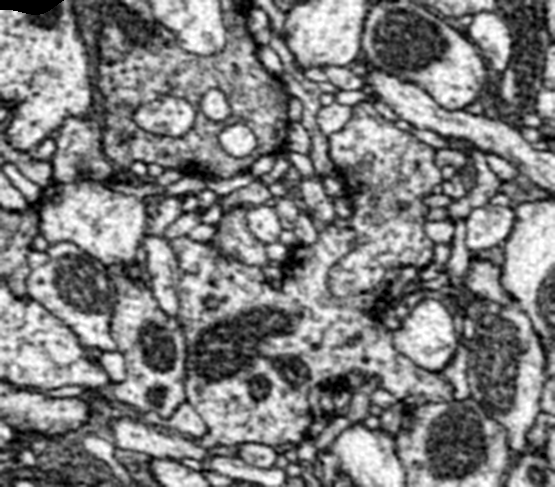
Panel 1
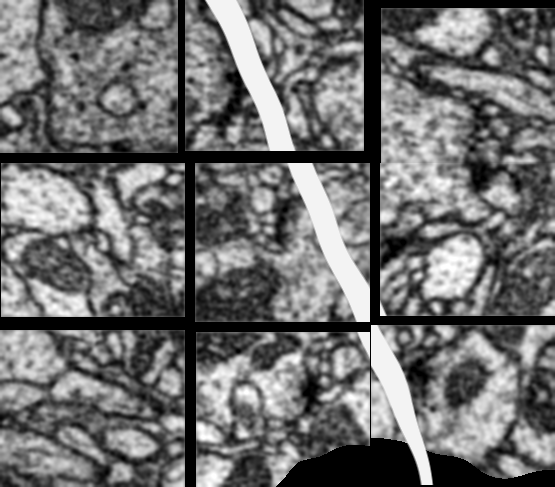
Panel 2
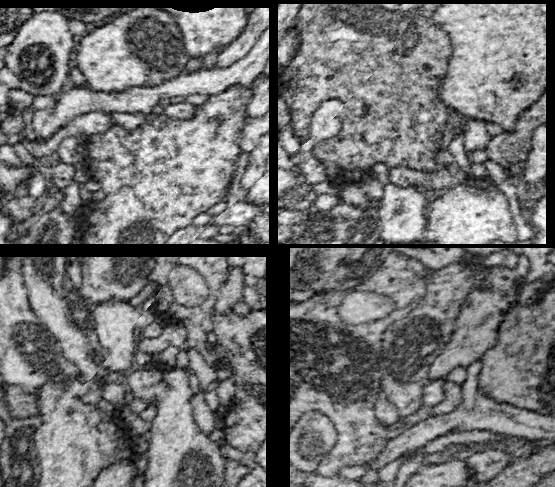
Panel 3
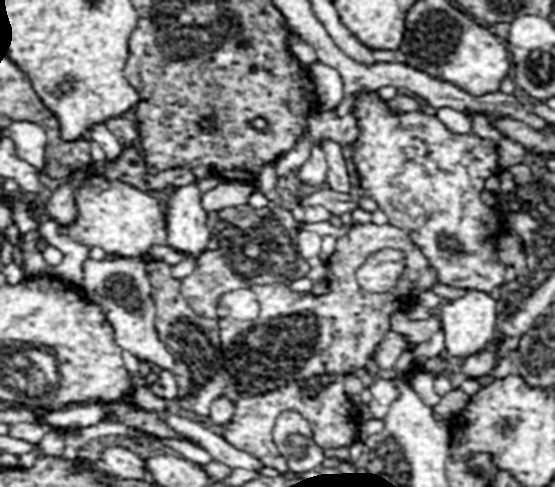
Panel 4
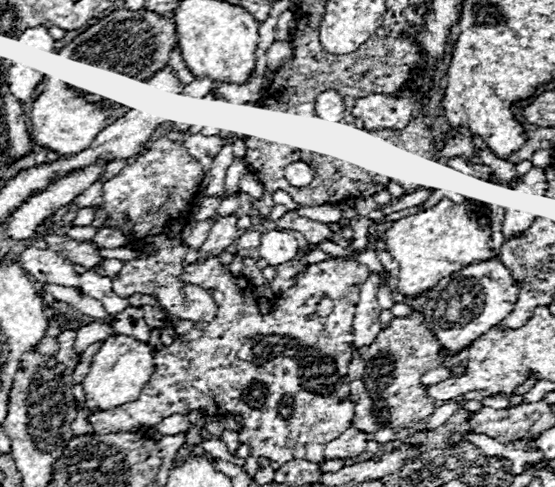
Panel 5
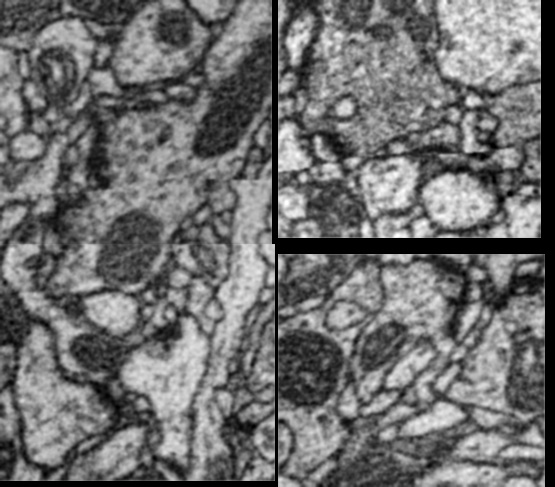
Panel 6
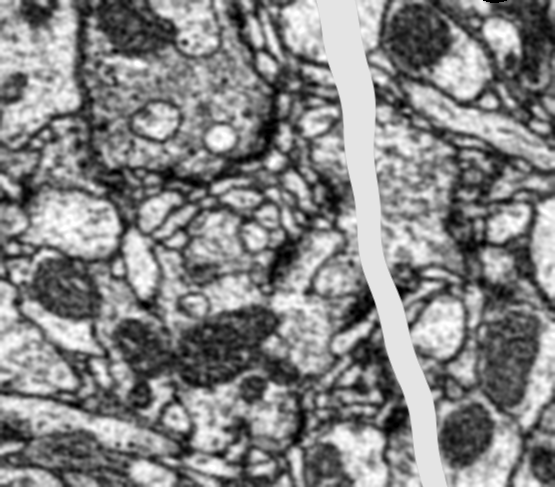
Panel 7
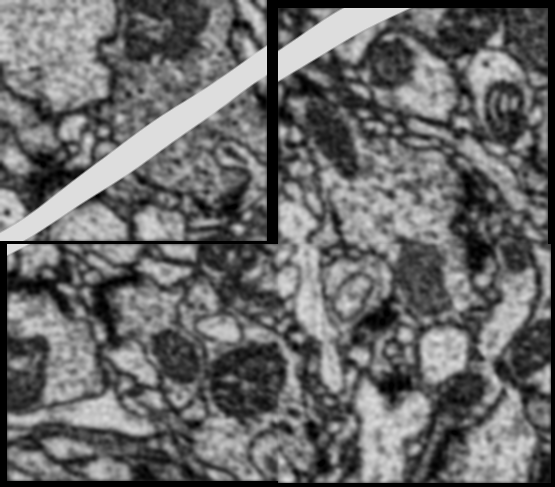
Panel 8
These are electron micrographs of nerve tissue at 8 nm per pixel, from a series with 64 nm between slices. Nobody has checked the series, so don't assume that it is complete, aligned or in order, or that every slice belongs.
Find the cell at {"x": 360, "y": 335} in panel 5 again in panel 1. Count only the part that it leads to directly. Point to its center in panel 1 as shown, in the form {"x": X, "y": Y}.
{"x": 163, "y": 269}

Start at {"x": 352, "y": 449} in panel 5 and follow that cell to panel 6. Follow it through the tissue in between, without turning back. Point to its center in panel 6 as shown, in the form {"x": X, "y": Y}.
{"x": 347, "y": 407}

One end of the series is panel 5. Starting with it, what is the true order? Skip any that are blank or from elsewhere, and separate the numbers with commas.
5, 1, 7, 2, 4, 3, 8, 6

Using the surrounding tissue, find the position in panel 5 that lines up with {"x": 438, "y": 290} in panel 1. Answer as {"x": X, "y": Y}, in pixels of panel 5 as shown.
{"x": 106, "y": 324}

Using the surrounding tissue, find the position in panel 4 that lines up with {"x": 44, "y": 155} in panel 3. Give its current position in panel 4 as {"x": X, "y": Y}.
{"x": 543, "y": 159}

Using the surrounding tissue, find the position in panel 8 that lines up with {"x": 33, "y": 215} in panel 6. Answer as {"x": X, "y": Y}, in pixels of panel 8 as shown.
{"x": 508, "y": 242}

